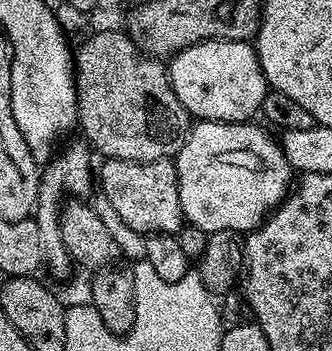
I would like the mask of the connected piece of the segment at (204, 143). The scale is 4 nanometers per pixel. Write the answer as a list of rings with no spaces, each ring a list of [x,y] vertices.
[[[201,120],[189,127],[186,142],[174,158],[178,174],[178,198],[182,202],[184,218],[188,224],[198,226],[198,230],[209,234],[247,234],[264,223],[290,195],[294,170],[288,165],[288,160],[280,149],[279,139],[275,135],[272,137],[273,133],[267,127],[264,128],[259,128],[256,122],[223,124],[220,120]]]

